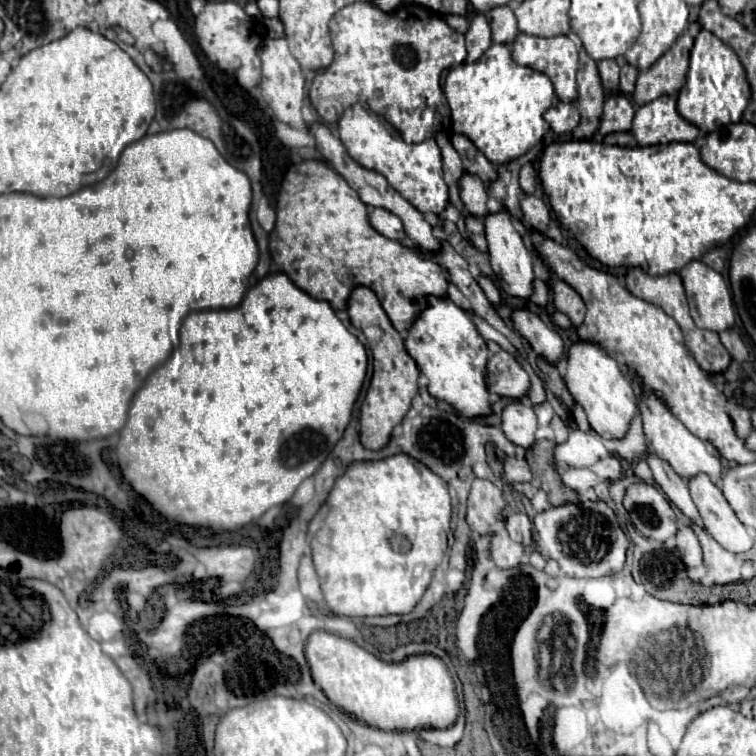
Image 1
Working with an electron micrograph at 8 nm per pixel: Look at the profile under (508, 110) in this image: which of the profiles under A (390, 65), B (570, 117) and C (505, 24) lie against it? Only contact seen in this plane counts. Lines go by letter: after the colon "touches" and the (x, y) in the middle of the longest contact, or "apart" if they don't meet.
A: touches (447, 104)
B: touches (545, 118)
C: touches (501, 43)

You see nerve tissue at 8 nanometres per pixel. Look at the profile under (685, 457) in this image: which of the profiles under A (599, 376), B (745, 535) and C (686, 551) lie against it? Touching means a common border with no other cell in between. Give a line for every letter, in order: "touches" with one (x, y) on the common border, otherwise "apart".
A: touches (638, 404)
B: touches (703, 474)
C: apart

